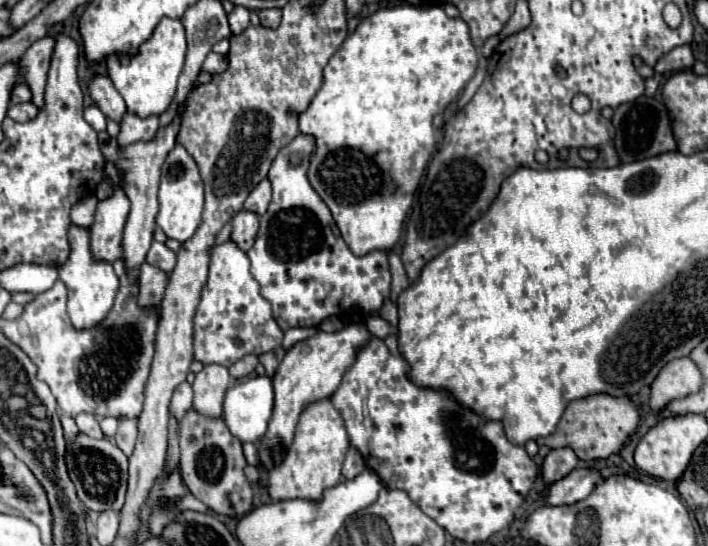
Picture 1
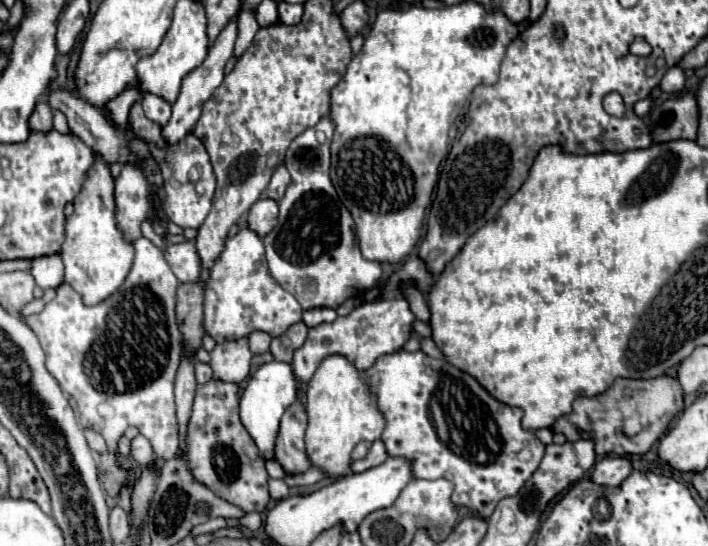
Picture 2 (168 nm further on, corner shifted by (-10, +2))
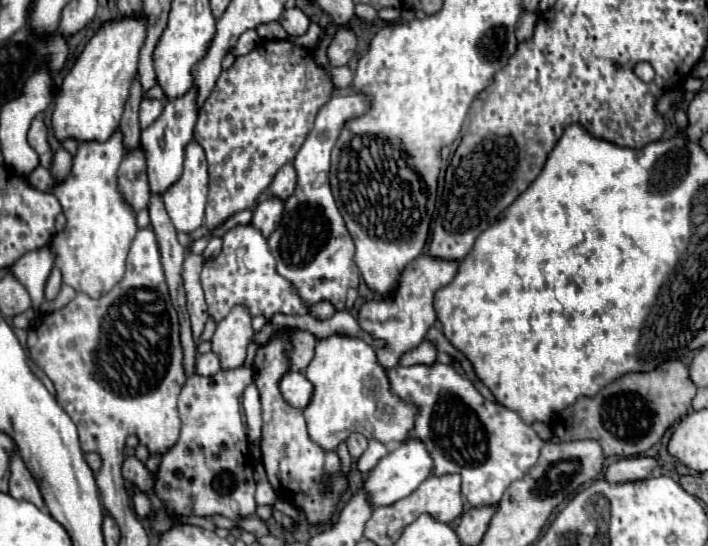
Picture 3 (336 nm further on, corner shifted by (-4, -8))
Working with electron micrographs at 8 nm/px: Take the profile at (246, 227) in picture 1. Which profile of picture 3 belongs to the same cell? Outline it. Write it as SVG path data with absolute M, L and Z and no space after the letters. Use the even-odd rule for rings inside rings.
M270 196L270 198L262 200L262 202L258 202L258 206L254 208L254 214L252 214L252 222L250 224L256 230L260 230L264 238L268 238L276 230L278 222L282 218L282 210L284 210L282 200Z

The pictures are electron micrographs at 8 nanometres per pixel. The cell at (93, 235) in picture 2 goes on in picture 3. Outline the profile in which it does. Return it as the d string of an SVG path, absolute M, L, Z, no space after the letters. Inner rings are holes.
M116 132L114 138L110 138L106 142L82 142L76 156L74 156L72 172L68 174L68 178L60 186L53 188L55 182L49 170L43 166L36 167L28 177L30 184L35 188L58 194L58 200L60 200L64 216L66 216L66 230L56 234L52 244L50 244L50 250L54 254L54 266L62 272L64 284L72 286L76 292L82 292L90 298L100 298L100 296L108 294L122 280L122 276L126 272L128 250L130 250L130 244L134 240L134 234L138 232L136 214L130 206L126 206L126 202L122 202L122 196L118 192L118 184L116 184L116 172L118 172L118 166L120 166L124 154L126 152L122 150L122 134Z

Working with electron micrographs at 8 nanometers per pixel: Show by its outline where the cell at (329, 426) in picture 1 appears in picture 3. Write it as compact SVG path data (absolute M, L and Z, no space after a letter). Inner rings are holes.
M340 334L318 340L314 358L304 374L314 386L312 400L304 408L308 434L324 452L336 452L340 442L346 442L354 432L368 440L376 438L382 444L406 440L408 430L414 424L416 408L390 394L386 370L378 366L374 348L364 340Z

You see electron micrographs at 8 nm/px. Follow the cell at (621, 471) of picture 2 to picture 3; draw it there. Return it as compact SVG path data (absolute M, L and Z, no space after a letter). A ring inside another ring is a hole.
M624 458L624 460L616 460L612 462L606 472L604 472L604 480L610 484L624 484L624 482L634 482L634 480L642 480L648 478L654 468L656 468L656 460L652 458Z

